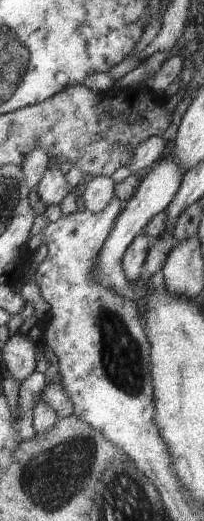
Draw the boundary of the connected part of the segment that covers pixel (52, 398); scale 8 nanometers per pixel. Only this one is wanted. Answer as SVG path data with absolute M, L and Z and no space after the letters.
M59 370L57 375L52 376L50 380L45 383L32 408L33 413L36 403L45 404L49 408L52 408L52 411L56 412L59 420L67 420L72 416L76 416L75 403L72 401L68 390L63 384Z

